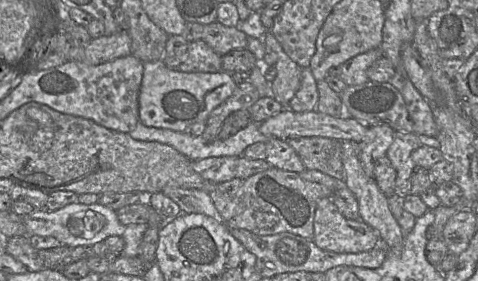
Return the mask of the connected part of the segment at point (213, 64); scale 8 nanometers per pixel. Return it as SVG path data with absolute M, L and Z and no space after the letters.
M203 39L189 42L185 58L177 68L182 72L218 73L222 70L222 56Z

